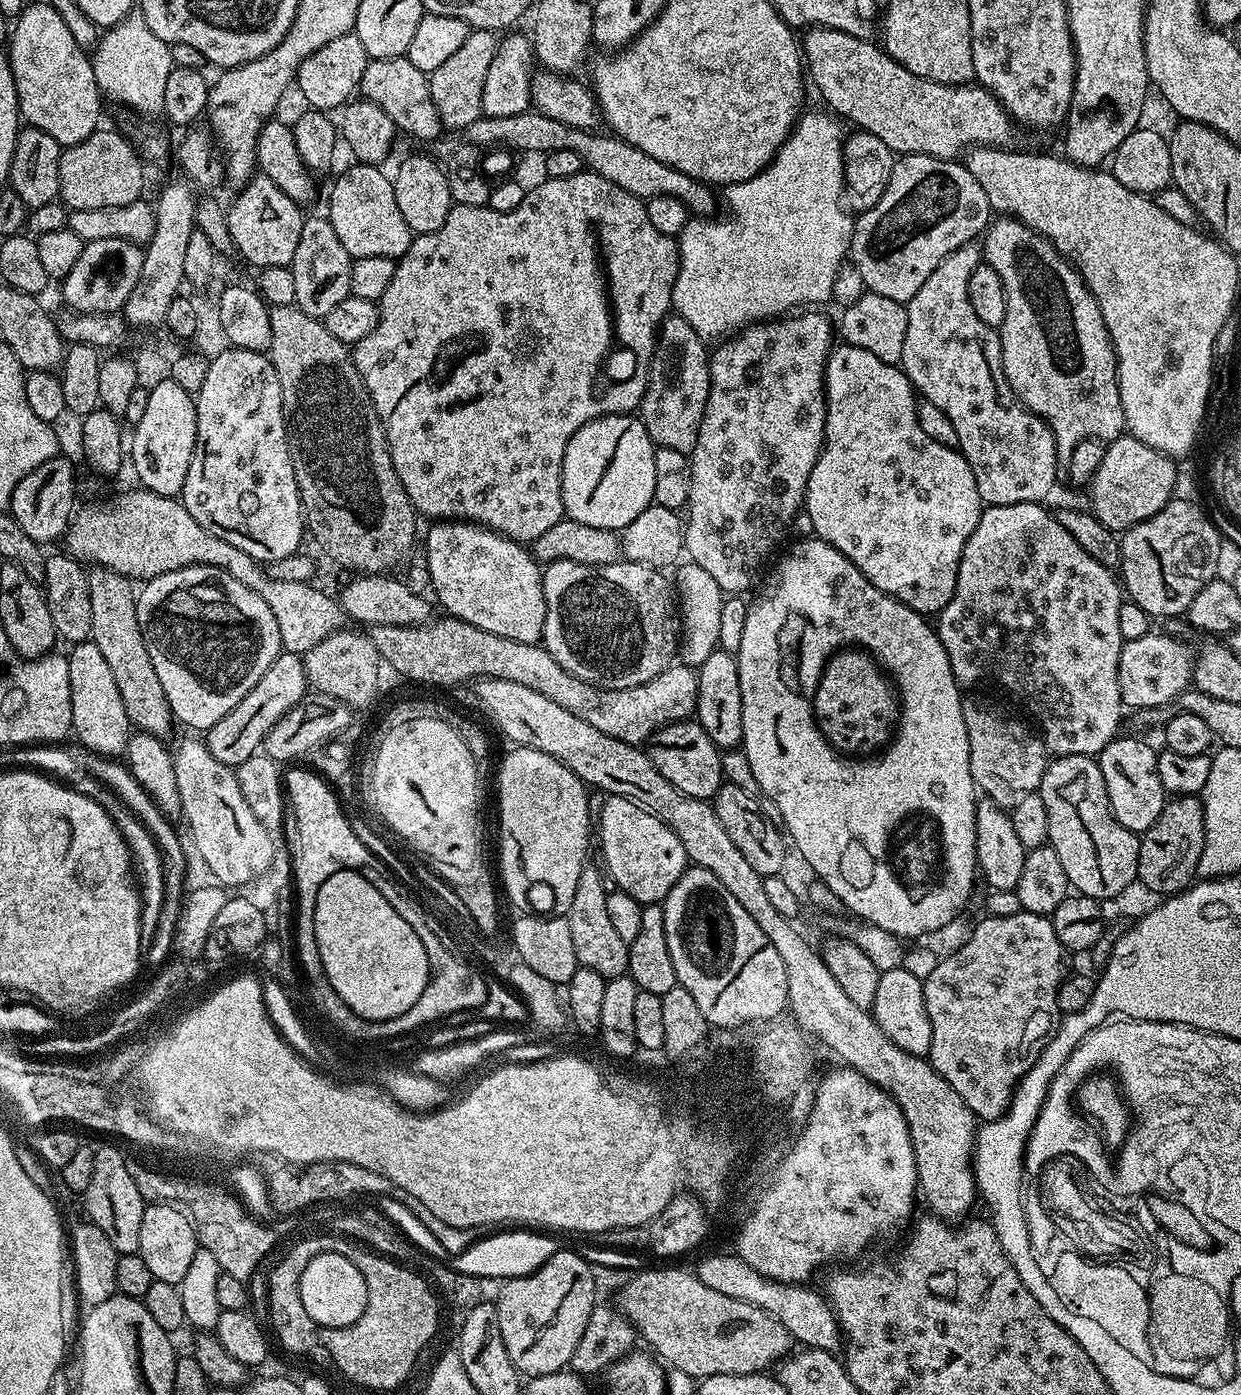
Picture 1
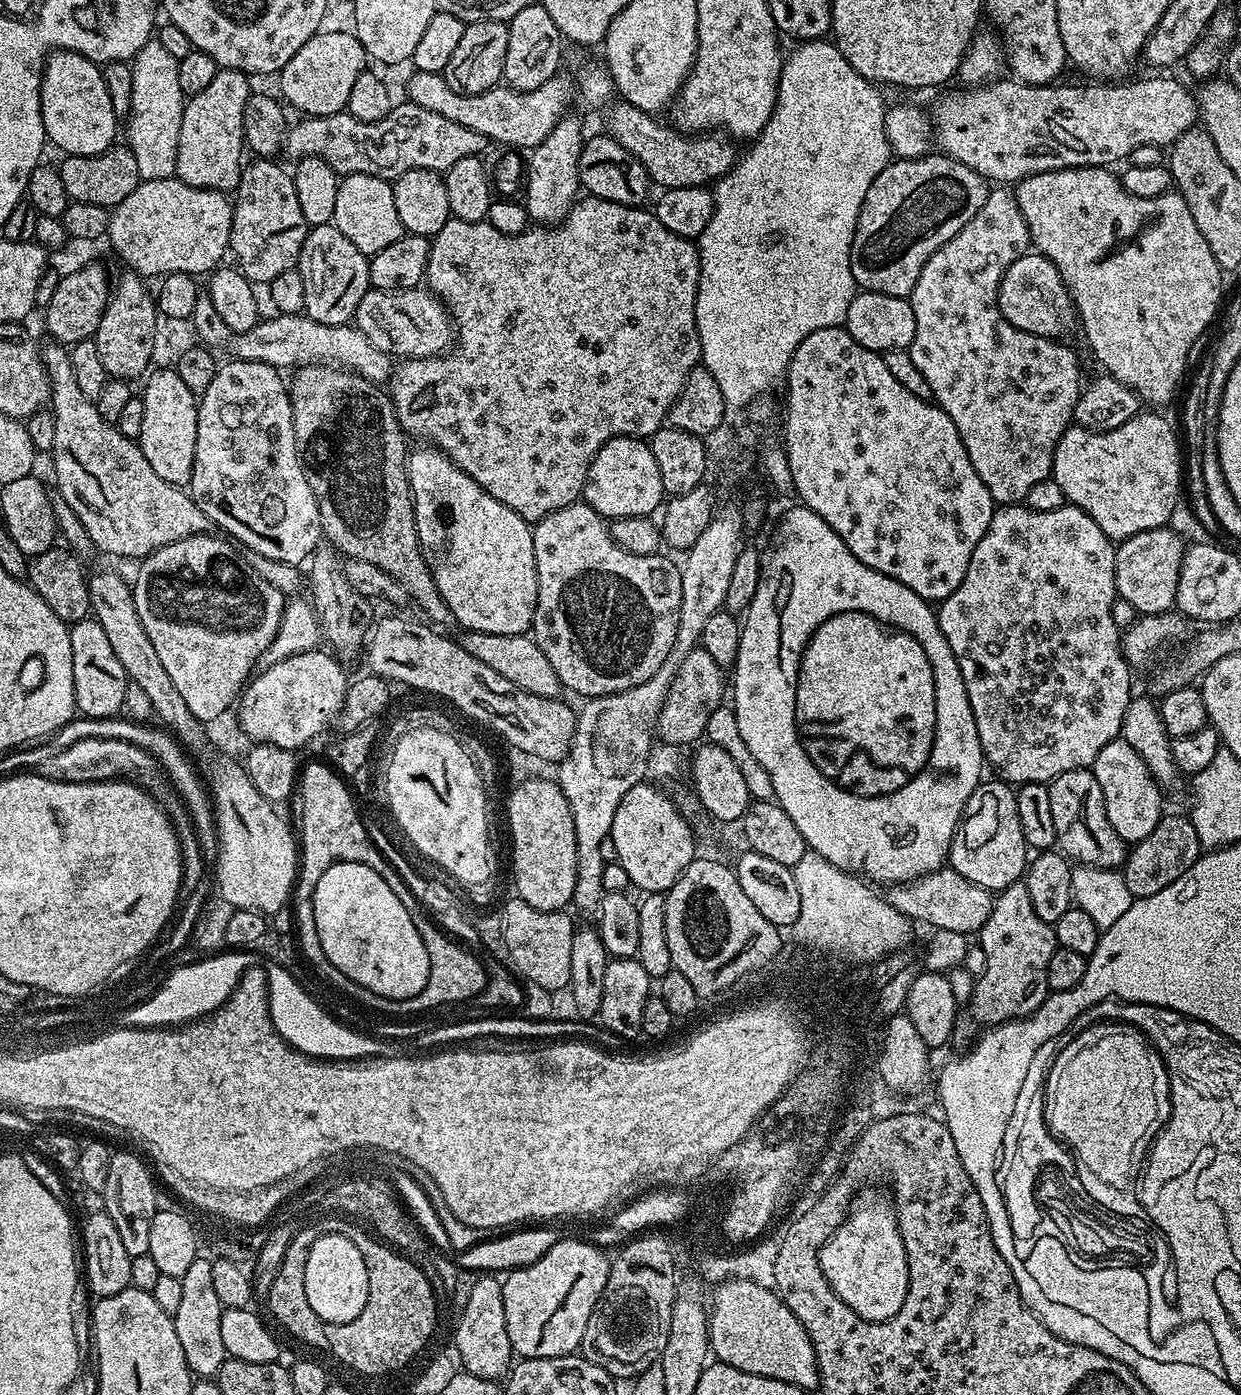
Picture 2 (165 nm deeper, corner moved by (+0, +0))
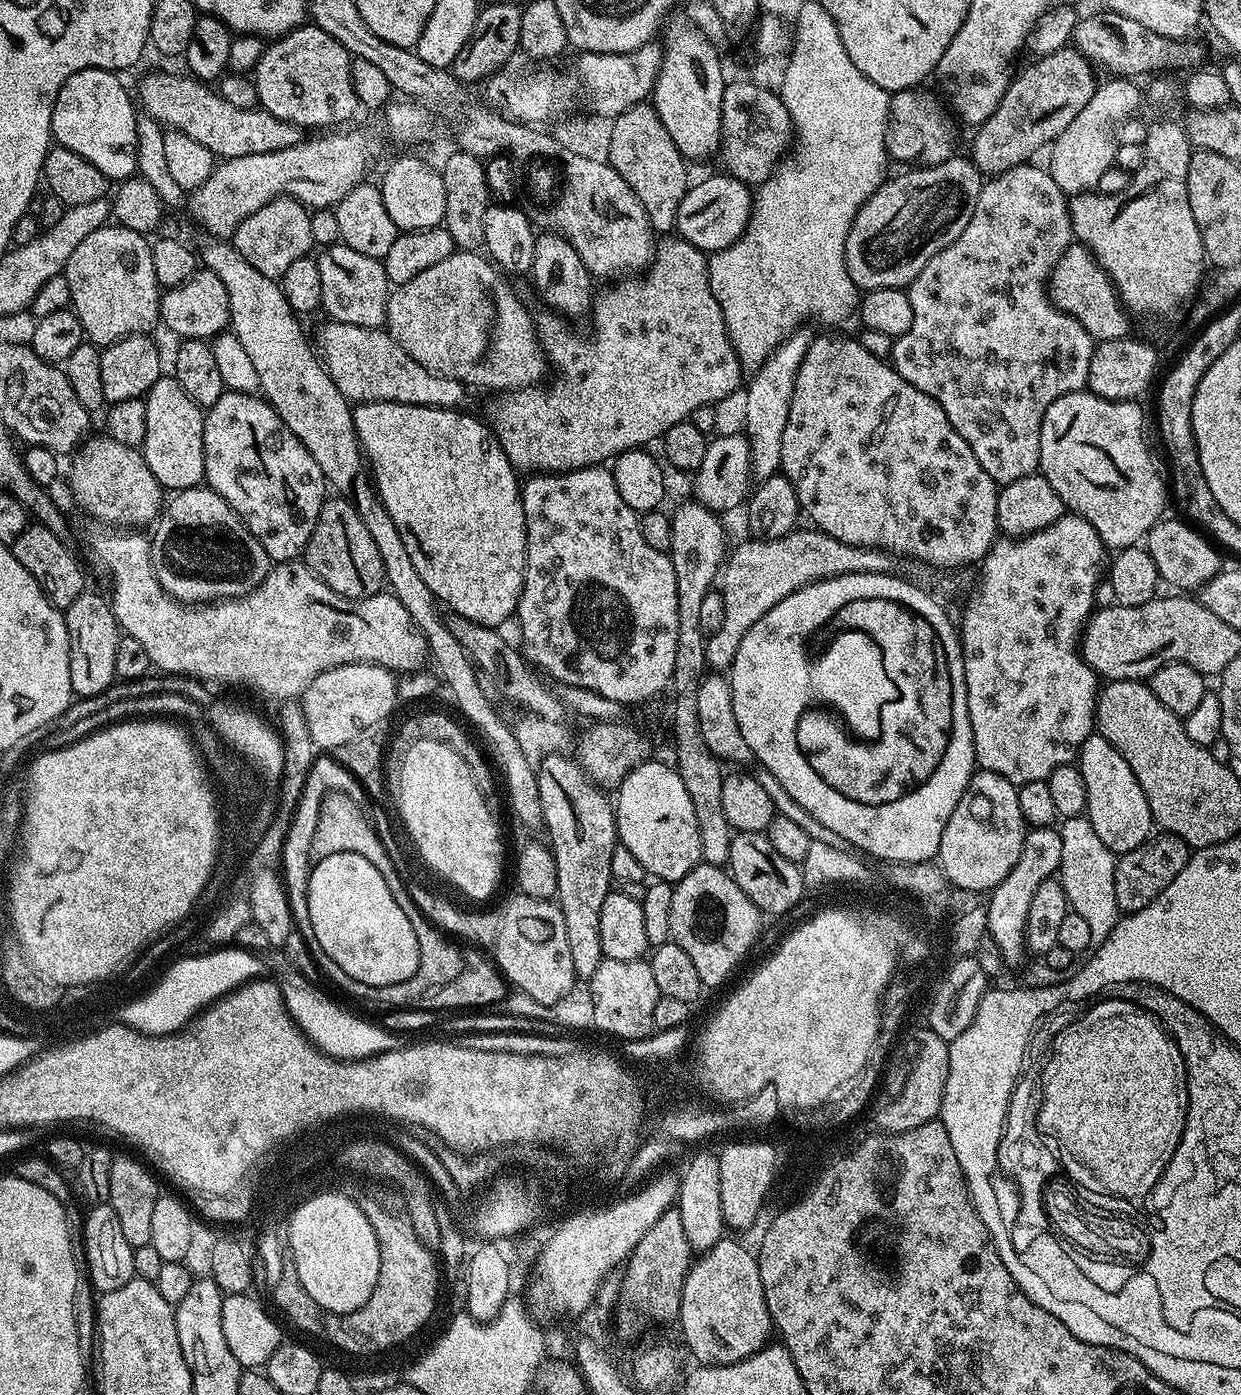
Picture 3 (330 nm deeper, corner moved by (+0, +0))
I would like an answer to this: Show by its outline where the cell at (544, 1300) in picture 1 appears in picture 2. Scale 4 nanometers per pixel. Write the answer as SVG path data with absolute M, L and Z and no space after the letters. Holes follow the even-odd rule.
M560 1238L532 1265L516 1268L503 1277L506 1334L510 1334L517 1357L558 1358L571 1356L579 1349L586 1322L590 1322L590 1314L606 1286L610 1263L603 1247L584 1240Z

